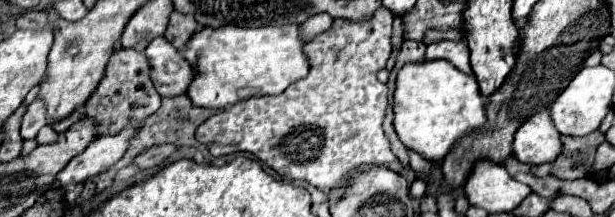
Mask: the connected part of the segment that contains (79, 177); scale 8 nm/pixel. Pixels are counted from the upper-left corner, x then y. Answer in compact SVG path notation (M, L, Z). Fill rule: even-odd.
M132 126L132 128L124 128L124 132L120 132L116 136L96 138L80 156L74 156L66 164L64 172L58 172L58 176L56 176L58 182L62 186L66 186L70 182L80 184L80 182L104 172L108 166L116 164L124 156L130 138L136 132L138 132L138 128Z

